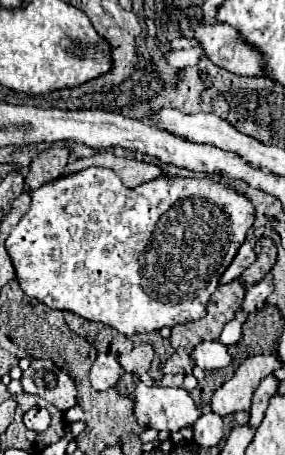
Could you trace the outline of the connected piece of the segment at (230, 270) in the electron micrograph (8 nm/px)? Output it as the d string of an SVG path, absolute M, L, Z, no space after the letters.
M245 241L245 243L239 247L237 255L233 257L231 265L229 265L229 267L225 269L225 273L221 275L219 283L231 283L231 281L235 281L237 277L241 277L241 273L253 263L253 257L255 257L253 245L255 245L255 241Z

